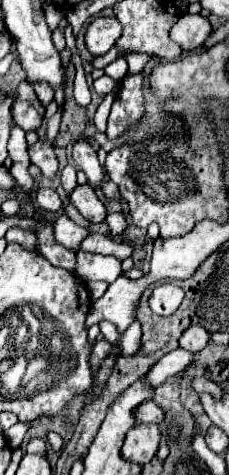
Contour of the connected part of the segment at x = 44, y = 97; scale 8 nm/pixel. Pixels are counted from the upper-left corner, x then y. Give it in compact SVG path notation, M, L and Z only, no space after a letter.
M36 83L34 91L36 91L36 97L40 99L42 107L48 107L48 103L54 99L54 91L46 83Z

